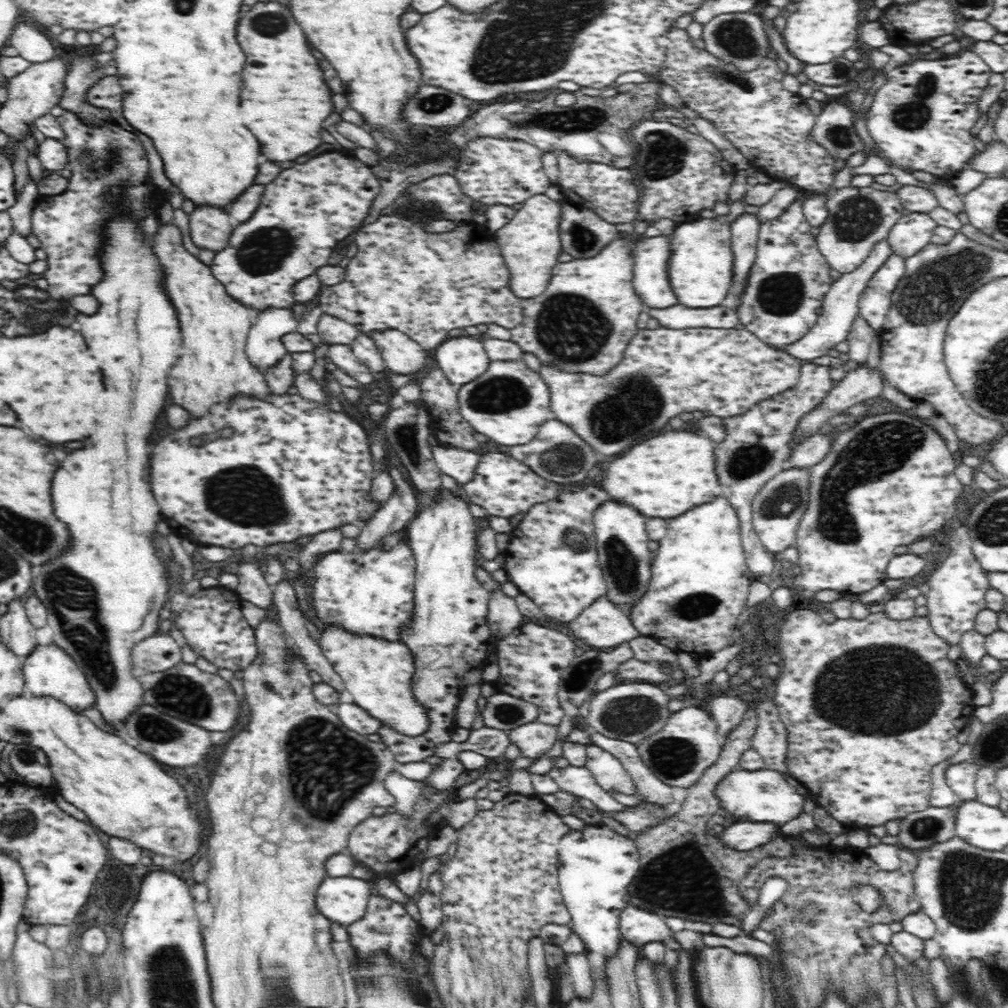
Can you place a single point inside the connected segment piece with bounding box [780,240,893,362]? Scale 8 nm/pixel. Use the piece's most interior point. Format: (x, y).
(840, 309)

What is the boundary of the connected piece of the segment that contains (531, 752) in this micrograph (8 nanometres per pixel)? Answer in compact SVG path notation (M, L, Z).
M532 722L507 731L511 744L520 751L520 757L536 762L544 758L556 744L557 727Z

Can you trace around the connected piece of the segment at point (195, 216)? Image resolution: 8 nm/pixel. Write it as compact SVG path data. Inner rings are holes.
M200 206L189 214L192 242L202 250L218 253L227 245L233 228L228 212L219 208Z

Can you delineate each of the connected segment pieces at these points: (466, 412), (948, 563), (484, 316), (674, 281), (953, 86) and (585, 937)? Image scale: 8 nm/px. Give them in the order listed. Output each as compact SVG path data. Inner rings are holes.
M522 359L491 361L484 375L477 376L457 392L464 420L475 428L475 432L498 442L498 446L513 447L534 440L541 424L552 418L551 393L546 382Z
M962 524L951 530L951 555L936 566L927 582L930 586L926 604L929 623L933 631L949 646L960 645L963 634L974 629L977 614L987 608L984 594L991 586L980 563L973 557L970 536L967 534L968 529L966 524Z
M433 174L428 178L410 183L404 190L408 205L400 206L398 211L409 212L415 218L430 218L434 220L450 220L456 226L449 231L438 233L452 248L452 260L416 260L416 258L384 258L378 256L378 244L362 240L360 229L355 242L358 253L354 260L345 261L346 276L336 285L322 285L317 295L317 306L321 312L342 319L356 326L366 334L383 332L386 329L400 330L420 347L429 353L450 339L449 333L456 329L465 329L480 324L495 324L506 329L514 329L523 320L523 300L511 294L510 267L503 262L499 254L498 241L494 240L485 222L474 211L474 204L462 190L459 190L458 179L454 174Z
M725 216L677 225L670 236L667 276L671 290L680 303L690 308L722 305L726 294L734 288L734 251L731 245L731 223Z
M965 48L947 58L912 58L908 64L897 65L890 70L886 82L876 94L871 94L874 104L868 114L869 134L878 142L882 158L902 168L908 166L914 170L928 170L939 178L942 178L942 174L954 175L962 171L974 154L974 137L970 130L979 118L977 104L992 73L990 66L976 52Z
M586 825L580 830L570 828L570 832L560 840L557 851L559 854L559 889L563 902L571 914L569 926L572 932L576 932L585 944L585 947L594 952L601 952L609 958L621 947L622 931L620 931L620 914L626 908L630 900L629 884L638 875L639 852L636 849L635 840L620 835L611 830L610 826Z

